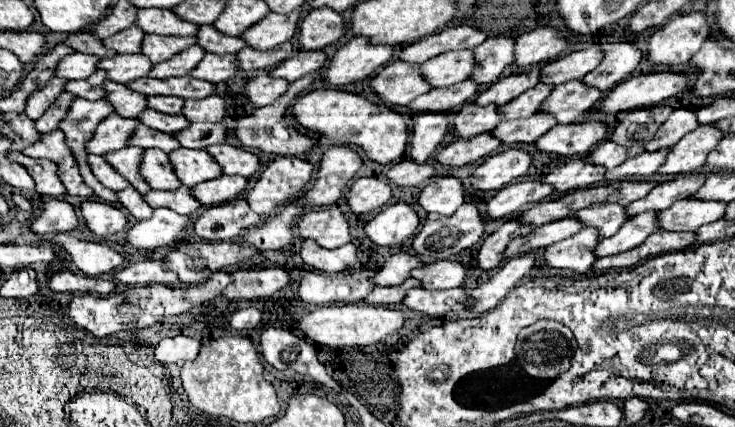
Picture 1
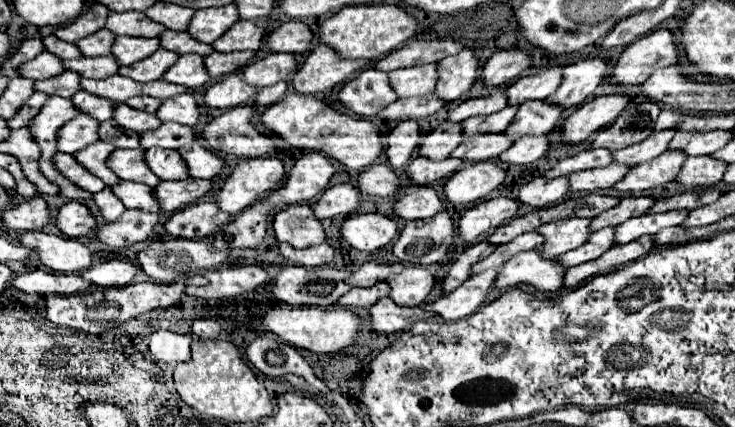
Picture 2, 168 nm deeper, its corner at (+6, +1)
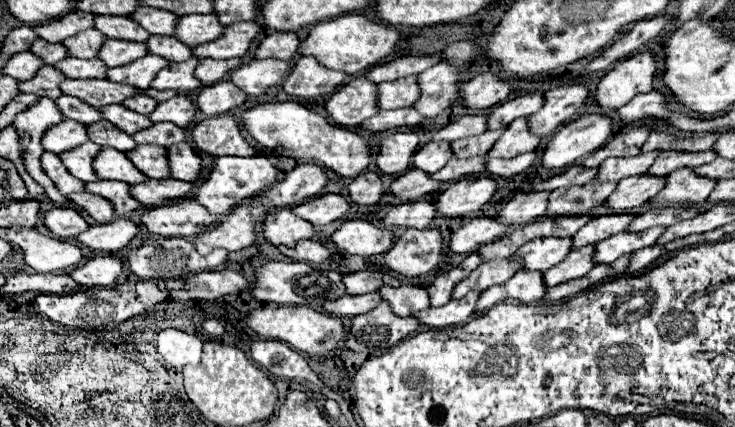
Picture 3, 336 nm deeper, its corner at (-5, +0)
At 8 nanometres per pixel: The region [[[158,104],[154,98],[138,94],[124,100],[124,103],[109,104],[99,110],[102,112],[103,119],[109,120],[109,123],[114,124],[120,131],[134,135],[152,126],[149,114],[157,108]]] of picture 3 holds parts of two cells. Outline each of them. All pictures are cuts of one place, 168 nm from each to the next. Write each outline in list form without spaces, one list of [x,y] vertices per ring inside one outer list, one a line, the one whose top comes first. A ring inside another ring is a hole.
[[[138,94],[133,98],[128,98],[124,100],[123,105],[126,108],[129,108],[133,112],[138,112],[139,114],[149,115],[151,114],[159,103],[154,100],[154,98],[150,98],[145,95]]]
[[[123,103],[109,104],[109,106],[102,107],[99,110],[102,112],[103,119],[109,120],[109,123],[114,124],[120,131],[127,132],[129,135],[134,135],[153,124],[149,115],[133,112],[126,108]]]

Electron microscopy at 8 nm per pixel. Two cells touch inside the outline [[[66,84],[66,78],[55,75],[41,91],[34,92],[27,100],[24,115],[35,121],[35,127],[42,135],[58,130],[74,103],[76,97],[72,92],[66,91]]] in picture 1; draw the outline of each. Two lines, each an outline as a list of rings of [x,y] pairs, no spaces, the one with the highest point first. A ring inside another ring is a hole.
[[[55,75],[54,79],[49,80],[44,88],[41,88],[41,91],[34,92],[29,96],[24,115],[30,116],[31,120],[39,121],[39,117],[45,114],[47,108],[58,100],[59,94],[66,91],[66,84],[66,78]]]
[[[64,91],[62,94],[59,94],[55,104],[47,108],[45,114],[39,117],[39,121],[35,121],[35,127],[39,129],[39,132],[42,132],[42,135],[59,129],[63,118],[69,112],[71,104],[74,103],[74,98],[76,97],[72,92]]]

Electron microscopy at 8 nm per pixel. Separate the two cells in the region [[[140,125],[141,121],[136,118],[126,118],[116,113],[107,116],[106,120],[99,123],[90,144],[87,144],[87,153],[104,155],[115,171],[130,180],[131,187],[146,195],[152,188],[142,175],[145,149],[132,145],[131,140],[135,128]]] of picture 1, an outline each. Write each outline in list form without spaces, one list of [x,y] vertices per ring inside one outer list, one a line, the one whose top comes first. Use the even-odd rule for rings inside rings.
[[[116,113],[107,116],[106,120],[99,123],[90,144],[87,144],[87,153],[105,155],[132,145],[131,136],[140,125],[141,121],[136,118],[126,118]]]
[[[129,145],[126,148],[120,148],[119,151],[109,152],[105,154],[105,160],[115,168],[127,180],[130,180],[131,187],[141,192],[141,194],[148,194],[151,192],[150,184],[147,184],[145,177],[142,175],[142,157],[145,149]]]

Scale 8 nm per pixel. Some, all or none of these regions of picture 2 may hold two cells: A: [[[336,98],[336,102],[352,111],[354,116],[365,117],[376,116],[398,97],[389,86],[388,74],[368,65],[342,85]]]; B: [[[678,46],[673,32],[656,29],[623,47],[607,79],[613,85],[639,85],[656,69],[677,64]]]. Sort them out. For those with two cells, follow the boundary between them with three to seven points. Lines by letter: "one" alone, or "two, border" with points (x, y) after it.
A: one
B: one

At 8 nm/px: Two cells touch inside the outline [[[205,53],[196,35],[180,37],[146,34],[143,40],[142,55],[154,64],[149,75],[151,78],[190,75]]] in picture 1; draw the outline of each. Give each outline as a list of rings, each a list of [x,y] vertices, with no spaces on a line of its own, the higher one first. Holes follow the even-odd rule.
[[[146,34],[143,40],[142,55],[147,56],[153,64],[170,60],[179,52],[198,44],[198,37],[195,36],[170,36]]]
[[[195,44],[183,52],[179,52],[179,55],[174,58],[155,64],[149,77],[164,79],[190,75],[190,72],[194,71],[194,68],[203,60],[205,53],[202,46]]]

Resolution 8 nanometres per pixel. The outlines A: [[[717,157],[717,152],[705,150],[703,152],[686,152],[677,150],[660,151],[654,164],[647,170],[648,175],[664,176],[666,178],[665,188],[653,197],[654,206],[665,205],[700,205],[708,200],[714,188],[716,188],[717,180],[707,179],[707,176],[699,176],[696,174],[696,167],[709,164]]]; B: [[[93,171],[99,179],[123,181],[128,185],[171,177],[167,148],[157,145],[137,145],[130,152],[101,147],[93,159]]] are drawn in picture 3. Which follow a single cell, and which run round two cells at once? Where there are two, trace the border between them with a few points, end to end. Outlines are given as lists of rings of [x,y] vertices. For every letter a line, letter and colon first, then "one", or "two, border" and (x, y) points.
A: two, border (694, 169), (688, 166), (680, 167), (665, 177)
B: two, border (125, 152), (128, 159), (148, 179)

